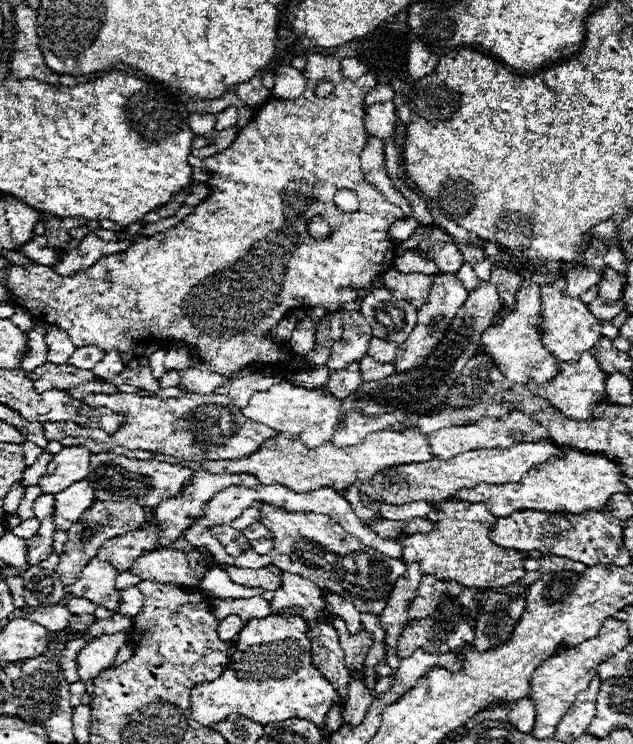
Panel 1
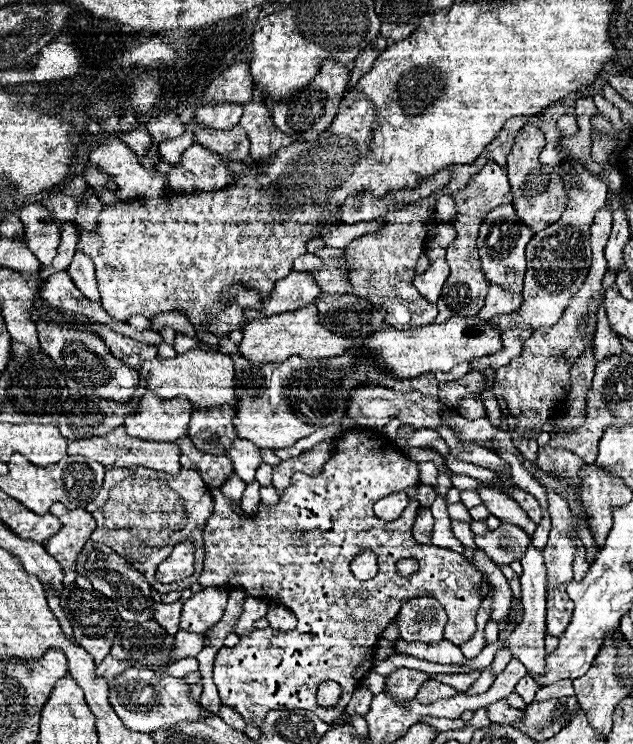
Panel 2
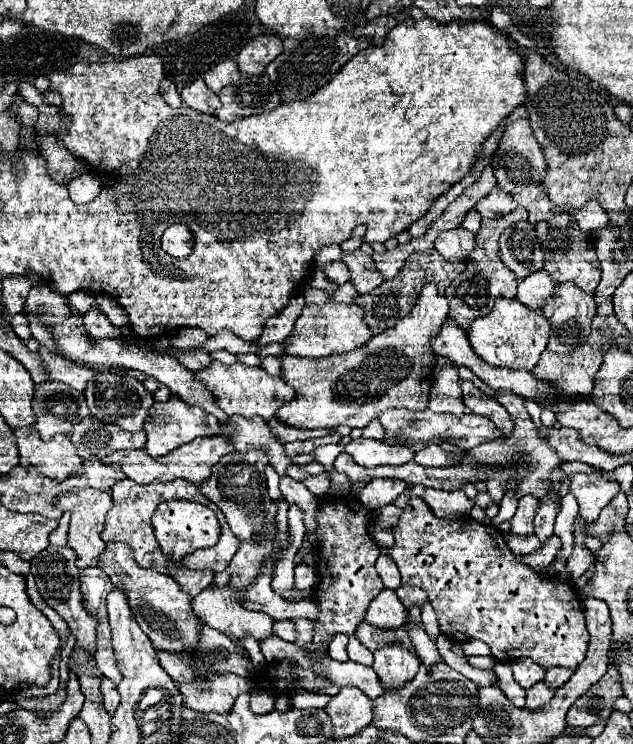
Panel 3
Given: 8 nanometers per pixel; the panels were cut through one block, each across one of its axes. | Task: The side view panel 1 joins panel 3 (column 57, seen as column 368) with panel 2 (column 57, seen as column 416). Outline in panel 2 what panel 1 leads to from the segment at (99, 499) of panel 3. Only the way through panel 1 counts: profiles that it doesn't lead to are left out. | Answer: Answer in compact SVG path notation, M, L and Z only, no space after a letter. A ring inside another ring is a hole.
M60 502L50 506L50 514L54 514L62 520L62 530L58 534L50 536L44 544L44 548L58 560L64 574L70 574L70 572L74 574L74 576L62 578L64 584L72 584L78 576L76 558L80 554L80 548L90 540L90 534L96 528L96 522L92 520L92 516L86 510L82 510L82 508L68 510Z

